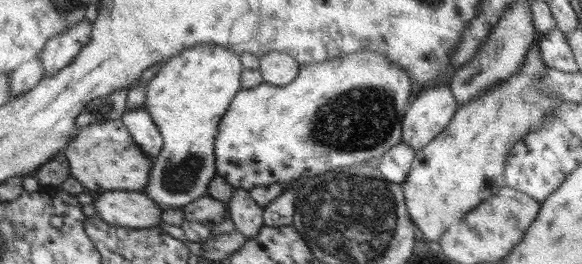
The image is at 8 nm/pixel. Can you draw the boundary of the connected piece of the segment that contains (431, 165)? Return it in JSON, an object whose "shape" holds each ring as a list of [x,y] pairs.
{"shape":[[[537,41],[531,43],[519,68],[520,71],[511,75],[506,83],[491,87],[491,89],[483,91],[481,95],[457,106],[453,117],[444,127],[444,130],[414,153],[413,162],[411,162],[411,167],[405,175],[401,189],[405,199],[407,216],[421,231],[425,243],[437,241],[449,225],[459,222],[469,210],[491,195],[495,195],[495,192],[503,186],[503,164],[507,150],[527,130],[533,130],[541,124],[543,112],[545,114],[553,113],[553,108],[561,102],[553,95],[549,97],[543,91],[537,91],[536,83],[544,75],[544,69],[549,69],[539,55],[539,43]]]}

